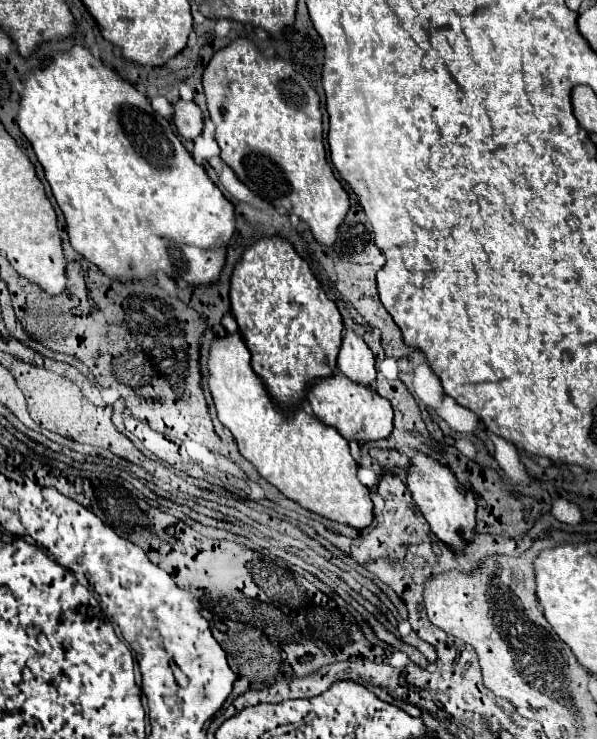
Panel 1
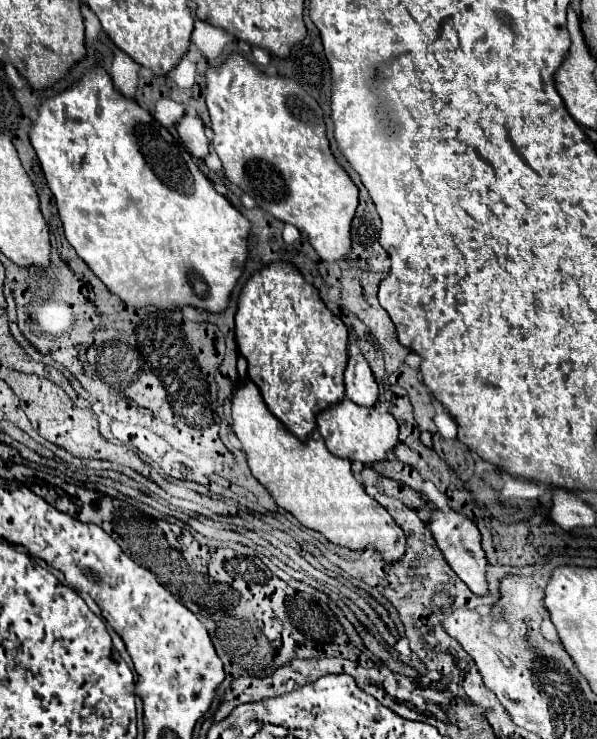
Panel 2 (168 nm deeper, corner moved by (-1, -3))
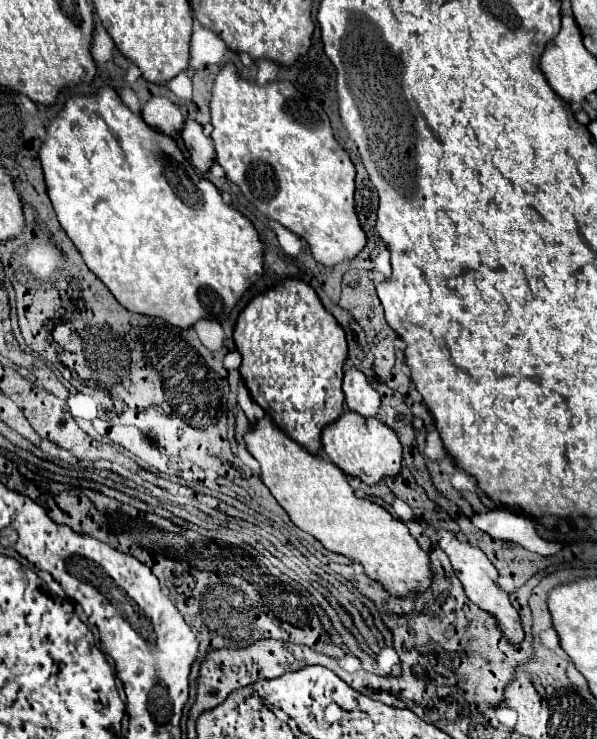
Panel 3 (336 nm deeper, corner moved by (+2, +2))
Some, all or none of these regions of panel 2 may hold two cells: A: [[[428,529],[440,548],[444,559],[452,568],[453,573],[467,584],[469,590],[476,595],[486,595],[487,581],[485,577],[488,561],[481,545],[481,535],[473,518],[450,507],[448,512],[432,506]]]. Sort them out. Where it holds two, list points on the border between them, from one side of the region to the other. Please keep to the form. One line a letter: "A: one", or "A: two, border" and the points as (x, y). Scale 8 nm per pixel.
A: one

